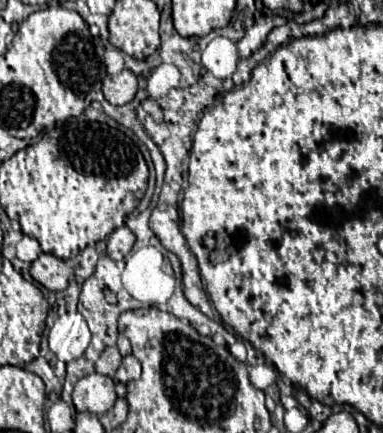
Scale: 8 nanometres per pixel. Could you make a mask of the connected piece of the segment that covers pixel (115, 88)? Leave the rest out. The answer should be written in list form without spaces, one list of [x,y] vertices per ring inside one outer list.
[[[122,70],[116,76],[106,76],[102,86],[104,98],[116,106],[128,104],[136,96],[136,90],[138,90],[138,80],[130,70]]]

